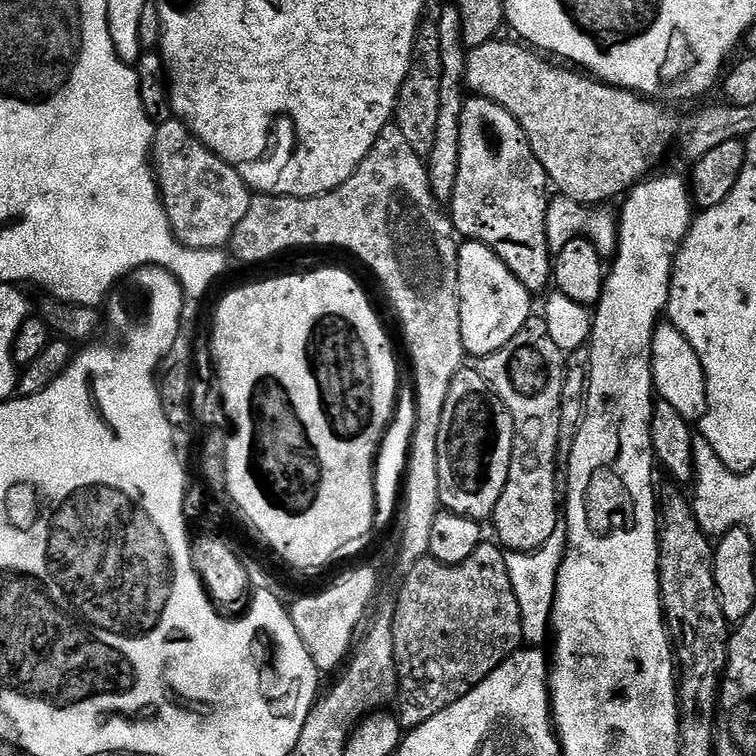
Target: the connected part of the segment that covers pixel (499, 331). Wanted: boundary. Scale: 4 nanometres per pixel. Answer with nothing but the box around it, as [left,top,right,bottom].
[458,240,534,358]

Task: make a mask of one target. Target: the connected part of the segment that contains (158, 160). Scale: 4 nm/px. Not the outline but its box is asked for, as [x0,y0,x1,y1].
[150,118,254,250]

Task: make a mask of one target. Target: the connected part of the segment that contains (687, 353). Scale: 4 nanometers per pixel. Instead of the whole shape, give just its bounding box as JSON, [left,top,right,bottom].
[652,322,709,426]

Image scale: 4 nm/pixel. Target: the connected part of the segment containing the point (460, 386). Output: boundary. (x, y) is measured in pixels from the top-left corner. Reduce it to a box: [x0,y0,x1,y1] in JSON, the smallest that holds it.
[438,367,516,522]

